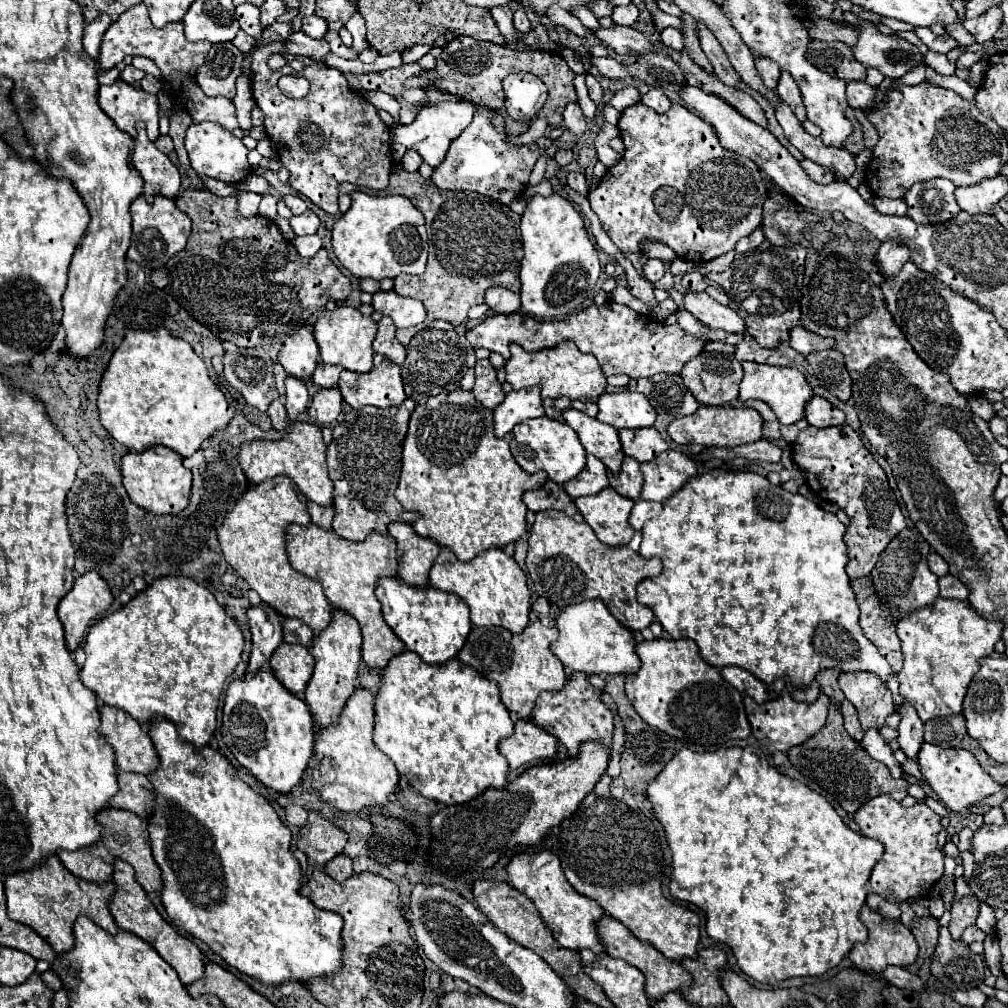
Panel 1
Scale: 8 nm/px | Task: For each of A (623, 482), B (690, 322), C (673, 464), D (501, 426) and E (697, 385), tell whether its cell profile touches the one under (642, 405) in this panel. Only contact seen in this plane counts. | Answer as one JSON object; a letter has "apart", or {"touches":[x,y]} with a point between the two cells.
{"A":"apart","B":"apart","C":"apart","D":"apart","E":"apart"}

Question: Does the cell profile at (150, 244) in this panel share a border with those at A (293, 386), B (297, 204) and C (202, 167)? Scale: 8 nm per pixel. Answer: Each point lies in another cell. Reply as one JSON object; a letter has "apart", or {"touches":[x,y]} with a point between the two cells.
{"A":"apart","B":"apart","C":"apart"}

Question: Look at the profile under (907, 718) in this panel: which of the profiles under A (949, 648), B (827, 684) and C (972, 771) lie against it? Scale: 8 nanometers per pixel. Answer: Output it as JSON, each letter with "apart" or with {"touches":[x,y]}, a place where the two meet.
{"A":{"touches":[915,709]},"B":"apart","C":{"touches":[918,750]}}

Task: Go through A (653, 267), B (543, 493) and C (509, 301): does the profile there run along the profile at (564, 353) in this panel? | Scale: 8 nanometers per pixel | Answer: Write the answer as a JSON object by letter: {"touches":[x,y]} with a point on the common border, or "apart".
{"A":"apart","B":"apart","C":"apart"}

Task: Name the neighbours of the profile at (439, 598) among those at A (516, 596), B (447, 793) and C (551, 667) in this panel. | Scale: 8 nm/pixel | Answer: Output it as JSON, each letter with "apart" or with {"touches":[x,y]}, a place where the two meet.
{"A":{"touches":[455,595]},"B":{"touches":[425,661]},"C":{"touches":[465,641]}}

